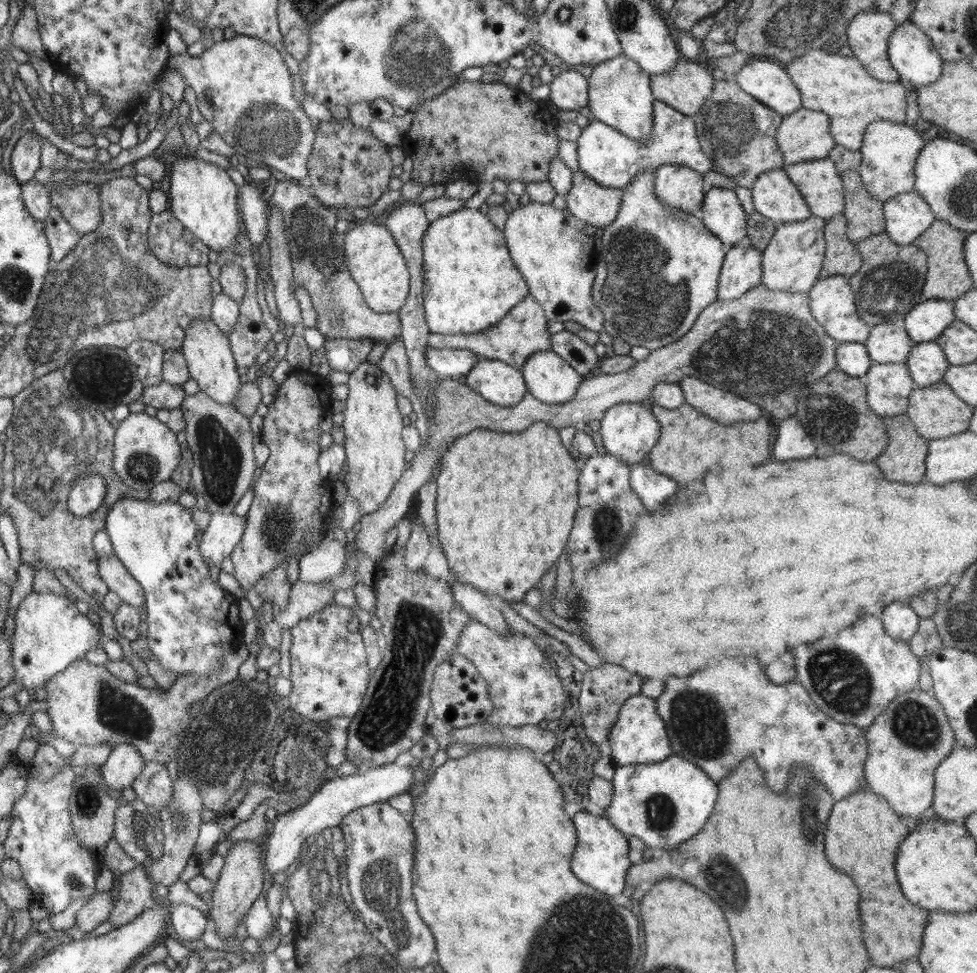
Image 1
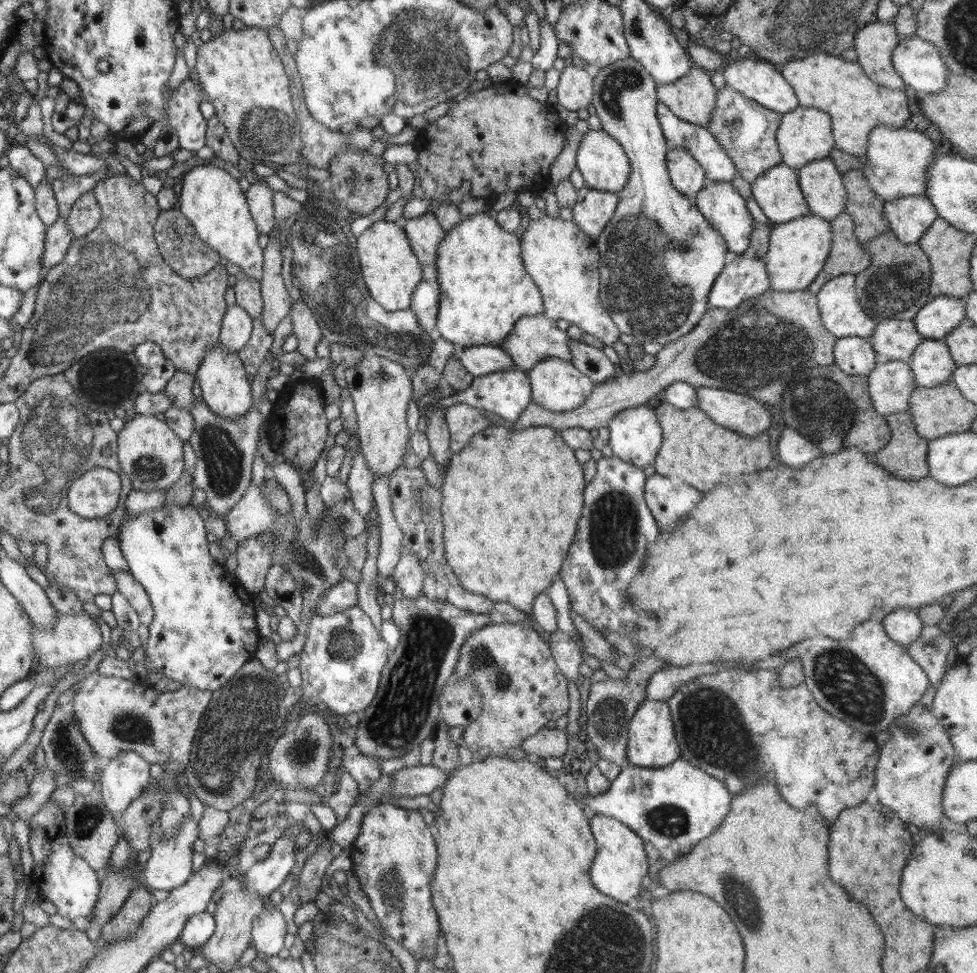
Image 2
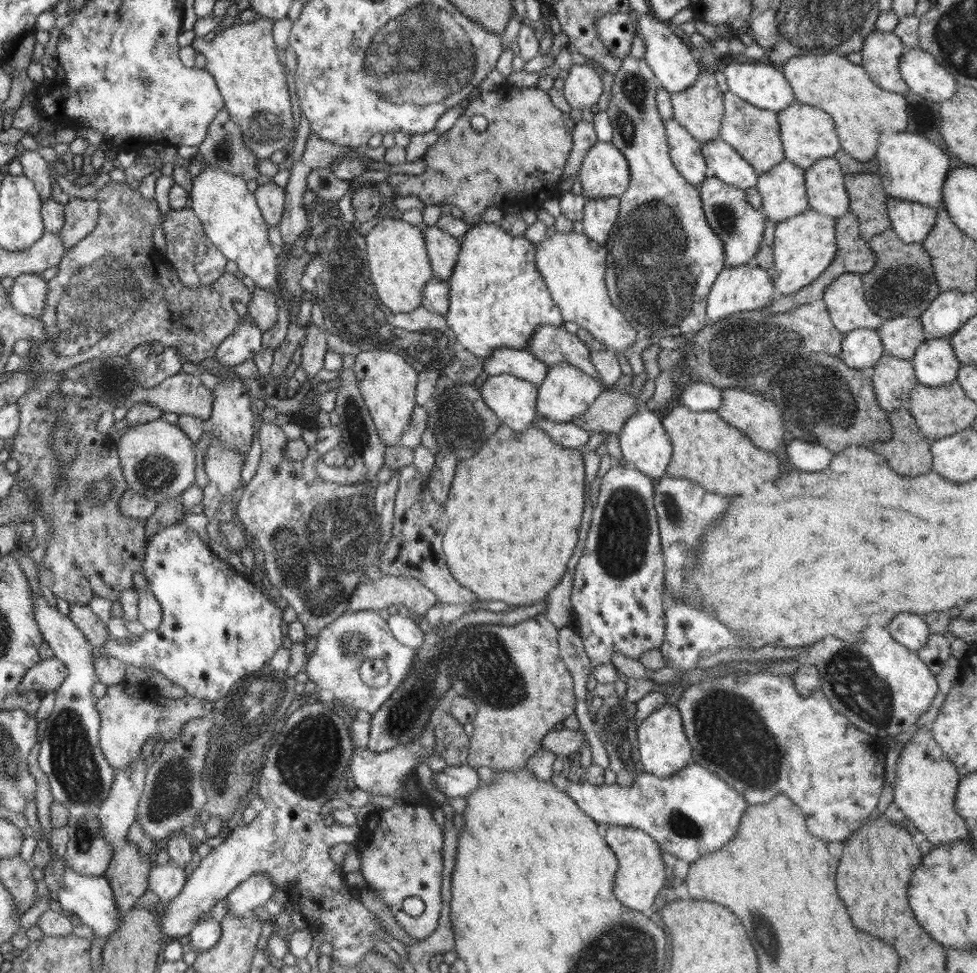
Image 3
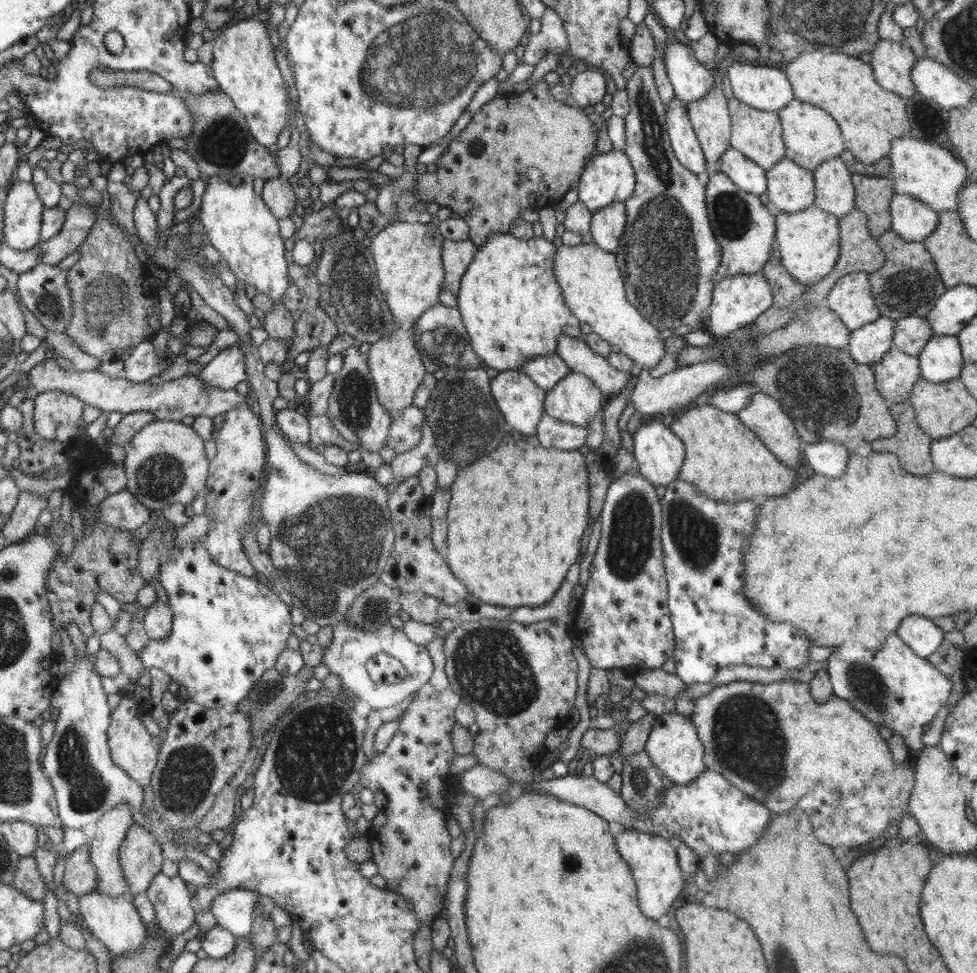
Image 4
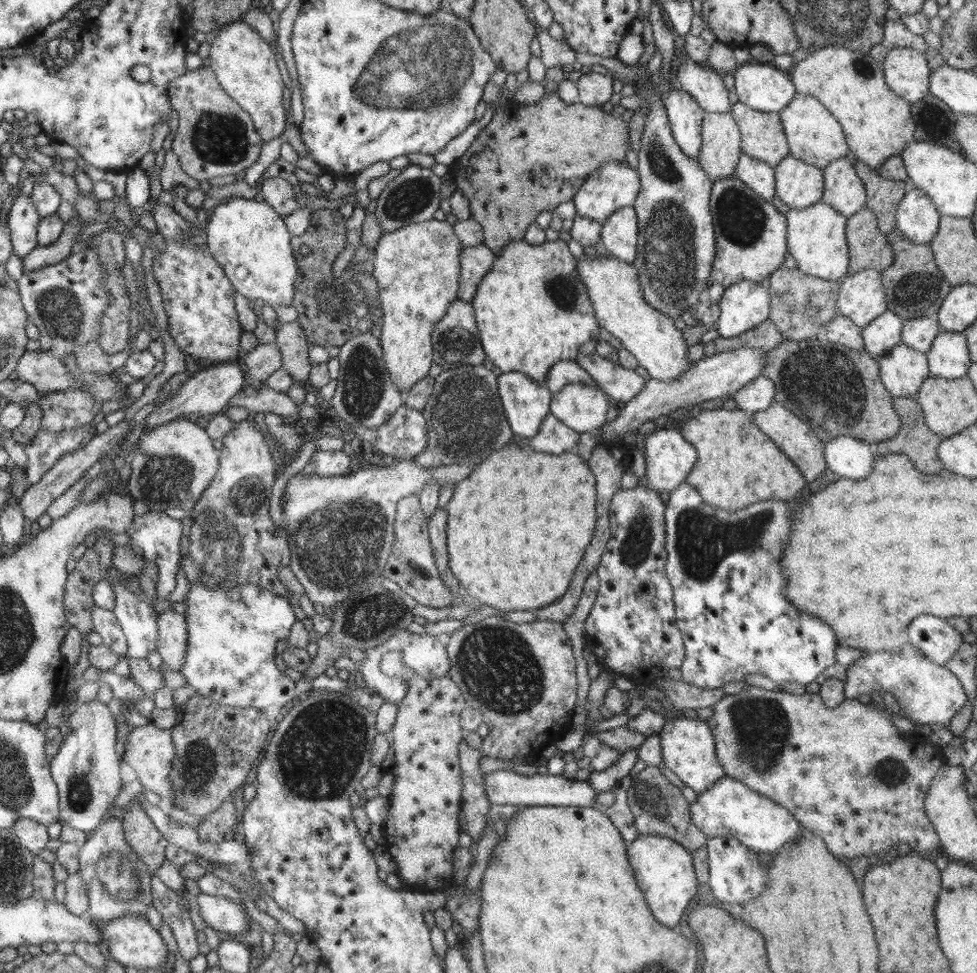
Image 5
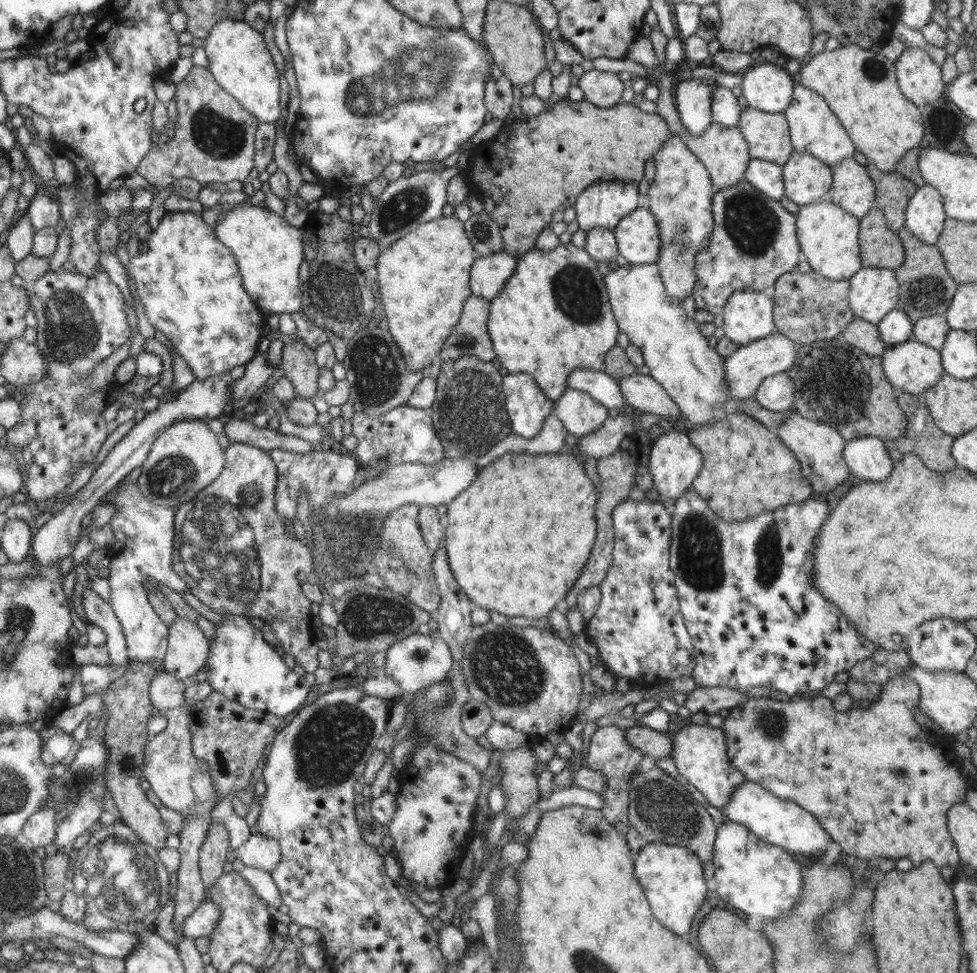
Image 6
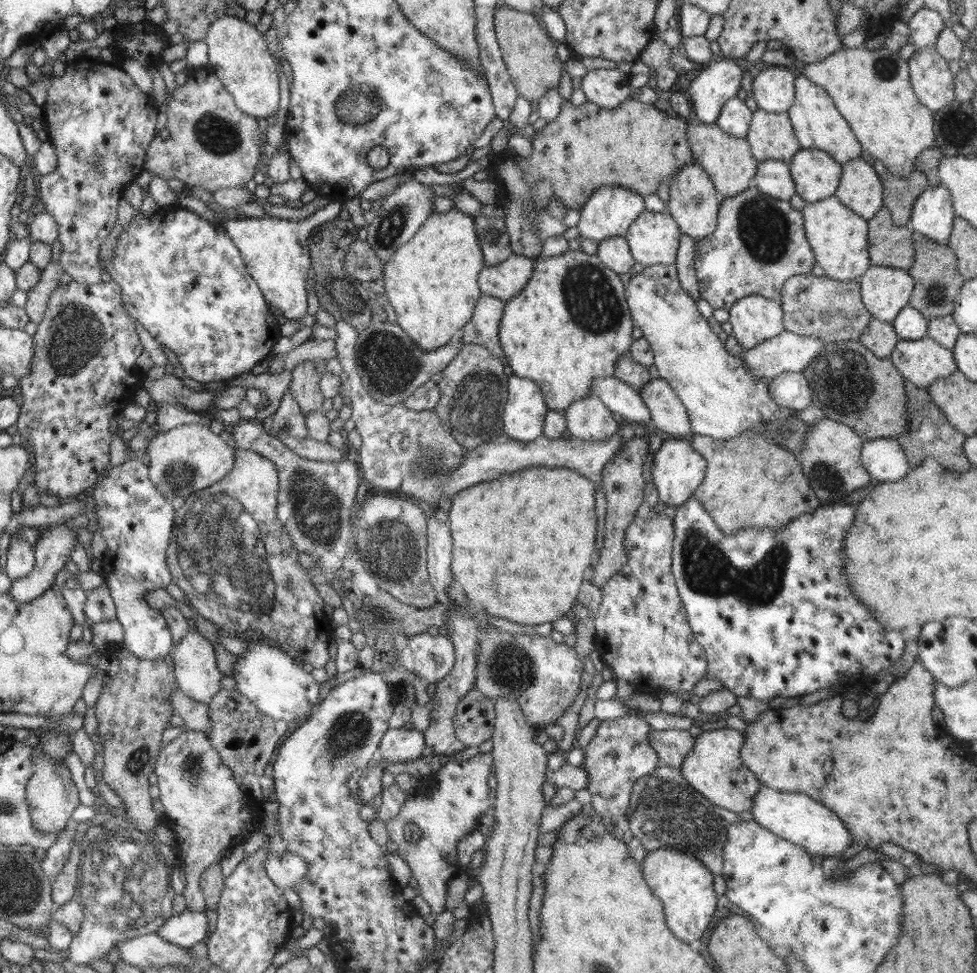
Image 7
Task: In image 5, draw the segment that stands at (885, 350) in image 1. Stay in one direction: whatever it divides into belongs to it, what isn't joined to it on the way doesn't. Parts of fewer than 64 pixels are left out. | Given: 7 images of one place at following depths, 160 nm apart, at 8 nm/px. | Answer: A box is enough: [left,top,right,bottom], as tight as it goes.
[901,318,942,353]

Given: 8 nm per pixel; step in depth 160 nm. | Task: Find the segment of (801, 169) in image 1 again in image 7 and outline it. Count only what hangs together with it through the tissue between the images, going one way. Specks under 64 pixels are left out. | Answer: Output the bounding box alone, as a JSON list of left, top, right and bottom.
[833,158,884,220]

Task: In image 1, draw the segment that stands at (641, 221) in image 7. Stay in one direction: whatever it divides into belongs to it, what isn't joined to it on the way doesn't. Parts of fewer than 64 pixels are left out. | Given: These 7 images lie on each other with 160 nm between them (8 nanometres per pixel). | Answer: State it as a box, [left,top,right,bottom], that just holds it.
[566,169,623,229]

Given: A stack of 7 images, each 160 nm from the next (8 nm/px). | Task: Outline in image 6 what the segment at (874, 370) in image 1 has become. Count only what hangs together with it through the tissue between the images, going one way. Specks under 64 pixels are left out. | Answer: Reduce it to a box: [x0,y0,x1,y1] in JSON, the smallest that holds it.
[881,338,945,396]

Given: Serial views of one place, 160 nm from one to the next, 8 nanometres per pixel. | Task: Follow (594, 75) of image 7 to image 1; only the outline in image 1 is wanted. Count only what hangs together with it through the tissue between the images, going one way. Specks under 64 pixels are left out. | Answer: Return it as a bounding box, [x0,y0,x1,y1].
[550,71,588,111]

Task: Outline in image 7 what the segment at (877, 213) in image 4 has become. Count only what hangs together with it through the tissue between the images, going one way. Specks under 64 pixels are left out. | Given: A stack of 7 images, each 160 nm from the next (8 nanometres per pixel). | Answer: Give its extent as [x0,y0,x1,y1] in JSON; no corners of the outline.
[872,159,929,226]

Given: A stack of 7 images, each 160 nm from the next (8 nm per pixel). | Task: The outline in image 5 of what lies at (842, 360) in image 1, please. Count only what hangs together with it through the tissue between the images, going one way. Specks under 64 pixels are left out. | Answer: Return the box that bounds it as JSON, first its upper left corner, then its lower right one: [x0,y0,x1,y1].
[862,310,902,359]

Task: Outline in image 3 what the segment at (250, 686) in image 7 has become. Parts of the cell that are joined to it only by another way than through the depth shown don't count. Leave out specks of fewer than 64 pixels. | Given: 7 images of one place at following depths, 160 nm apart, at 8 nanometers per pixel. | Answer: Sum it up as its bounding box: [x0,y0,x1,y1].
[93,519,286,703]

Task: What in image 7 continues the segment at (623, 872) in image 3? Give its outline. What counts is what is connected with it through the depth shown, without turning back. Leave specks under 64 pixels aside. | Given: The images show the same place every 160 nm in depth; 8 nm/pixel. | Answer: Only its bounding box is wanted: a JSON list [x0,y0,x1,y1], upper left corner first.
[641,848,717,944]

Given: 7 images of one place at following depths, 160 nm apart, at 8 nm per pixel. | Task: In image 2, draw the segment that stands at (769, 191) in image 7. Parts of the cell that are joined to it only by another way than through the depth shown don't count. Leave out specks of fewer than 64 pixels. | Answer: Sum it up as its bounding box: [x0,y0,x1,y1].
[657,101,739,182]

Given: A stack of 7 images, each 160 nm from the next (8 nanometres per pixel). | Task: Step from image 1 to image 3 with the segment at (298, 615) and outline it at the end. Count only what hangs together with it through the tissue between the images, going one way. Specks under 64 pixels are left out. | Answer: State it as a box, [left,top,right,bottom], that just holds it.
[348,576,437,617]

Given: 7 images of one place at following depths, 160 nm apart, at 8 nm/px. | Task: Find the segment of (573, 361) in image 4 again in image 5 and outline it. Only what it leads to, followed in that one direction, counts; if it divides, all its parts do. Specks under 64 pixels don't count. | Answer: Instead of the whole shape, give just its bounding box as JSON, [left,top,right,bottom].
[575,356,646,405]

